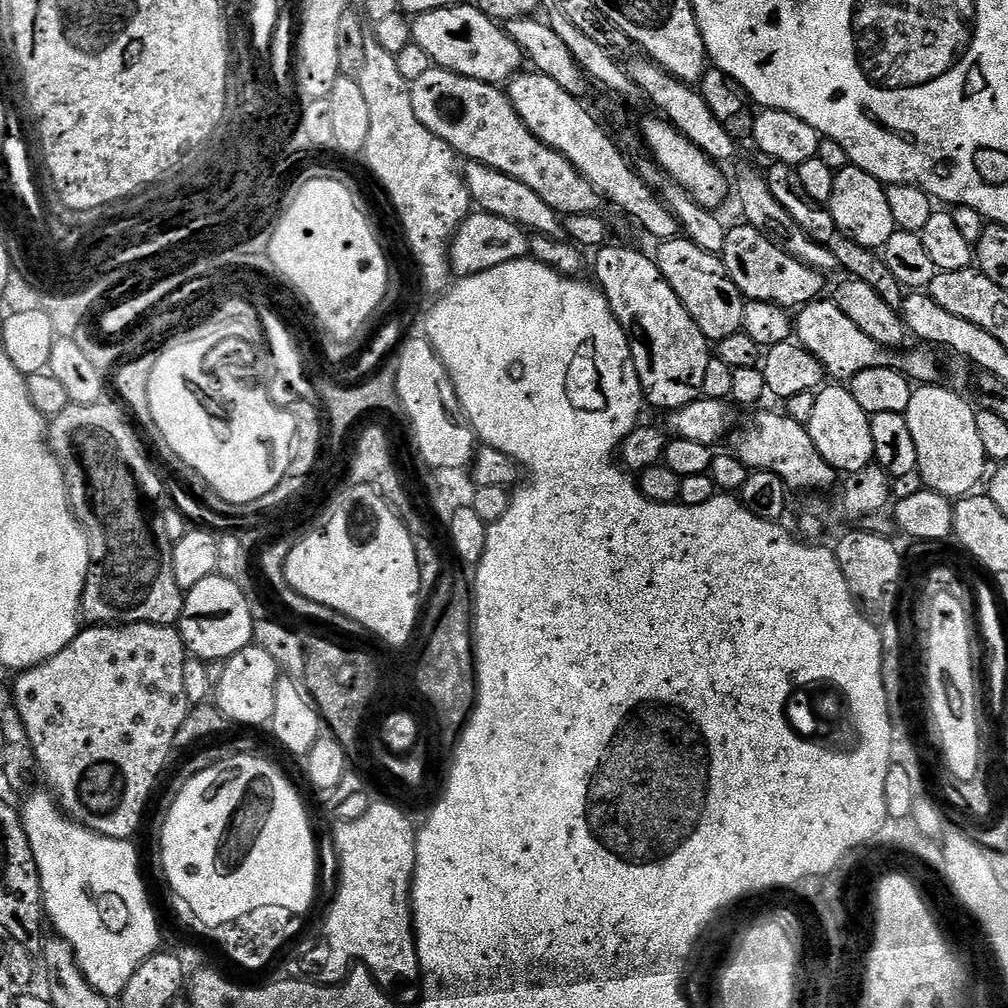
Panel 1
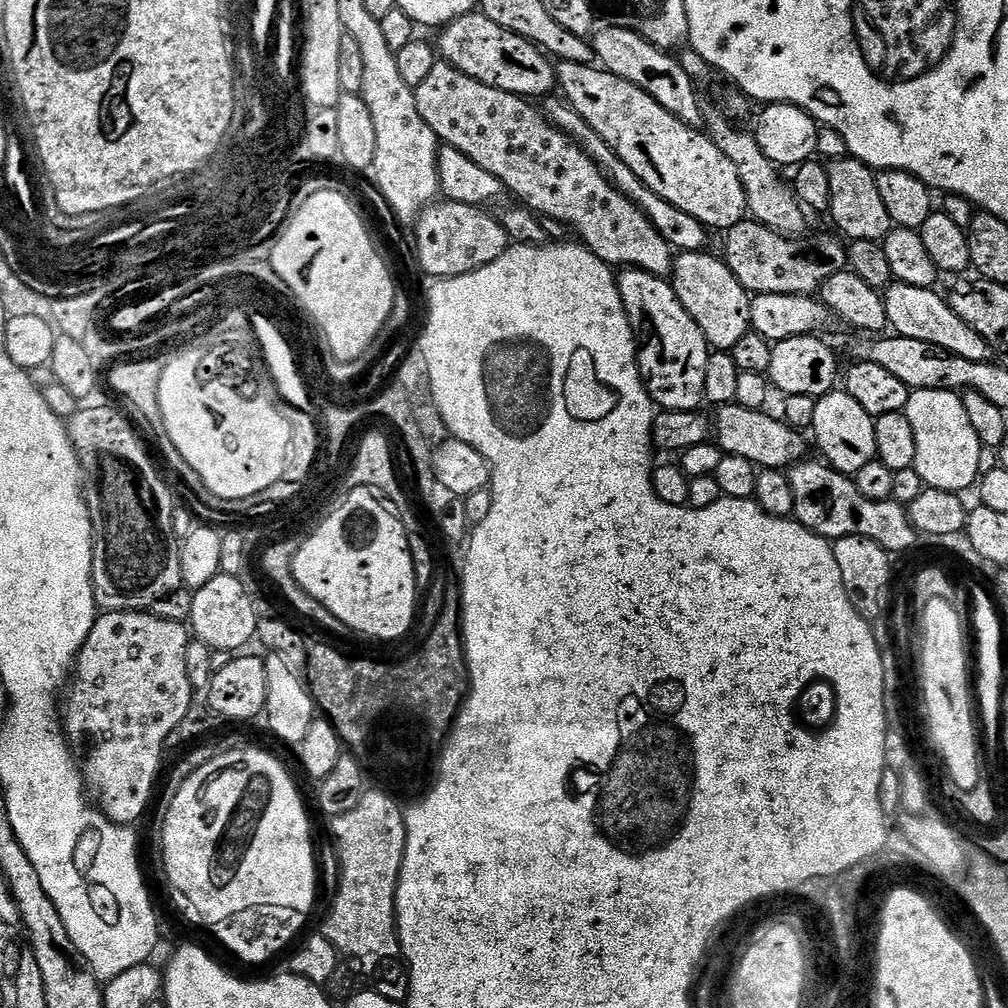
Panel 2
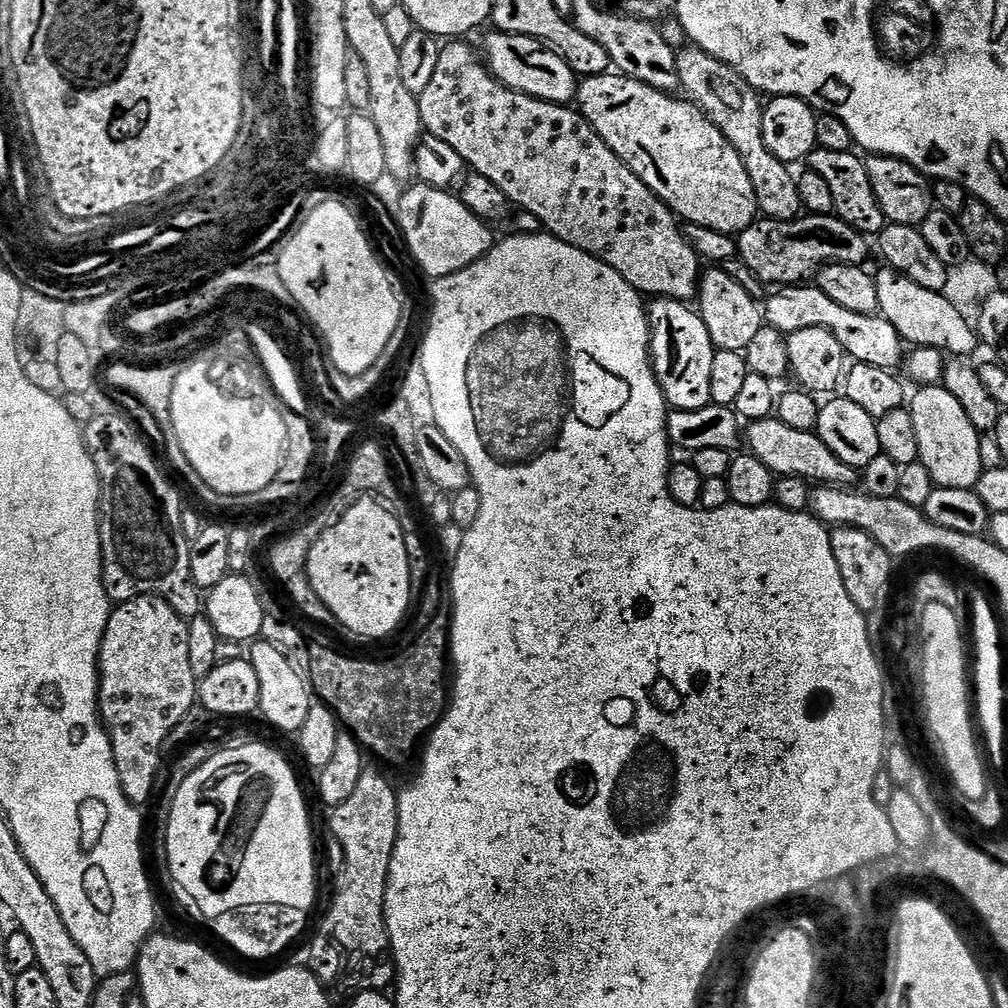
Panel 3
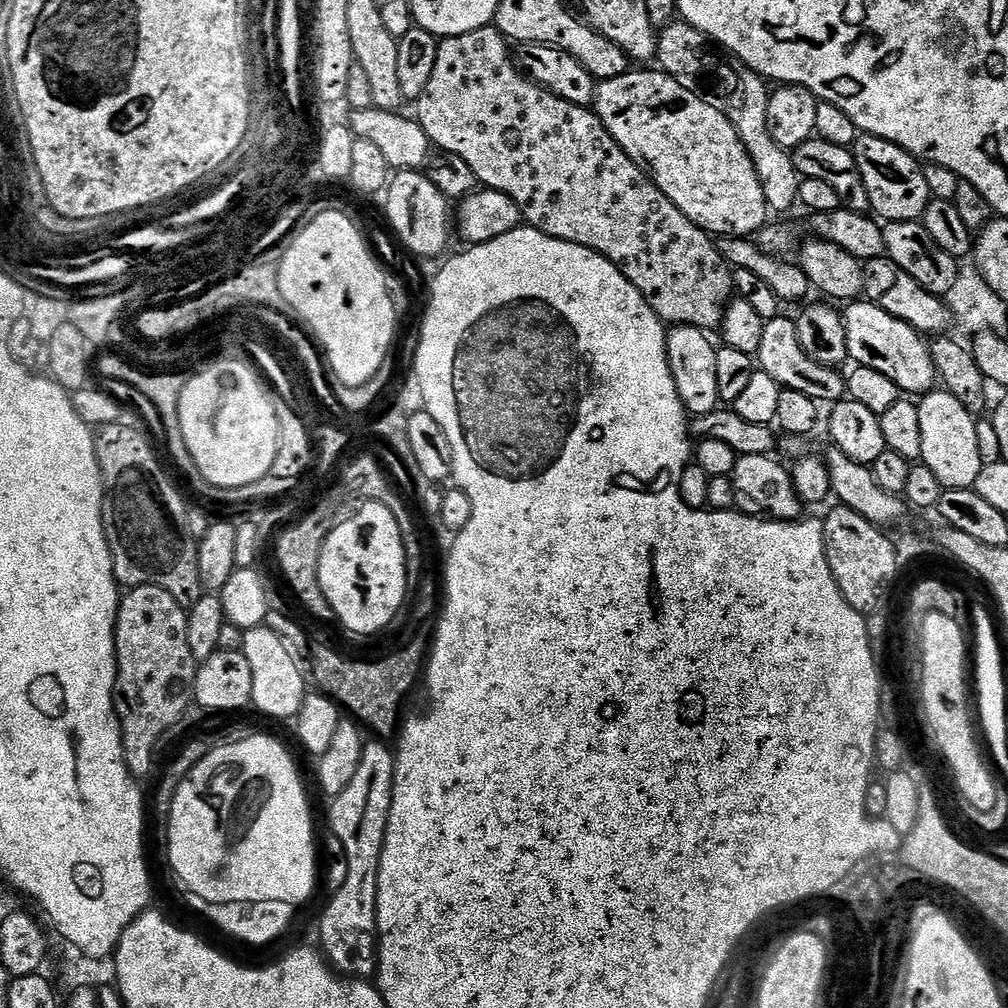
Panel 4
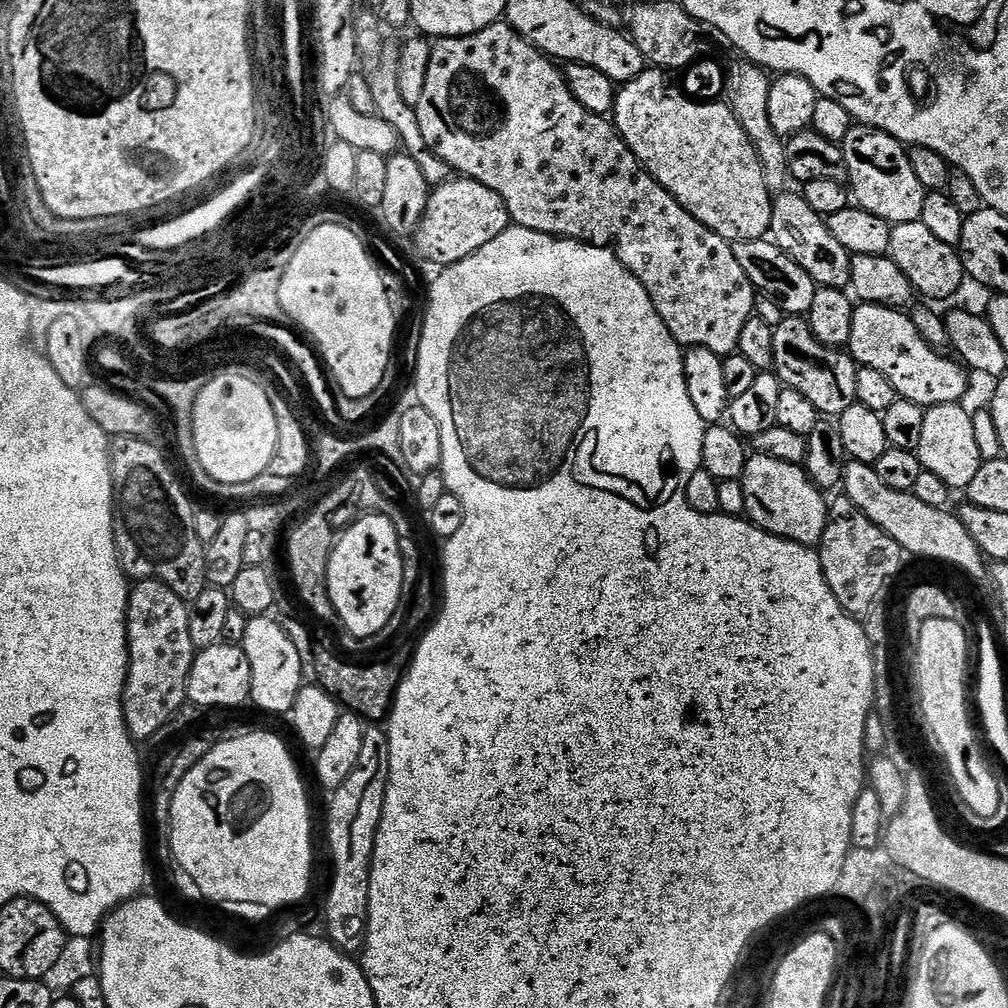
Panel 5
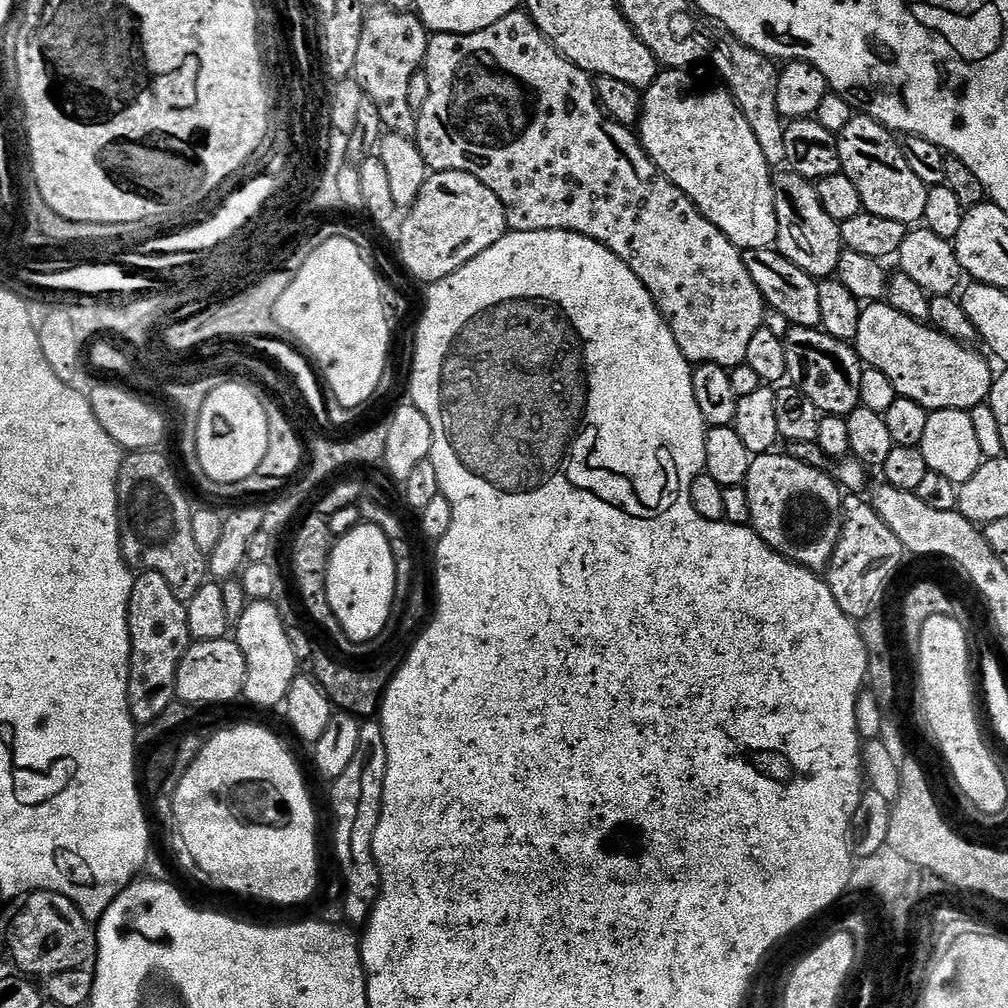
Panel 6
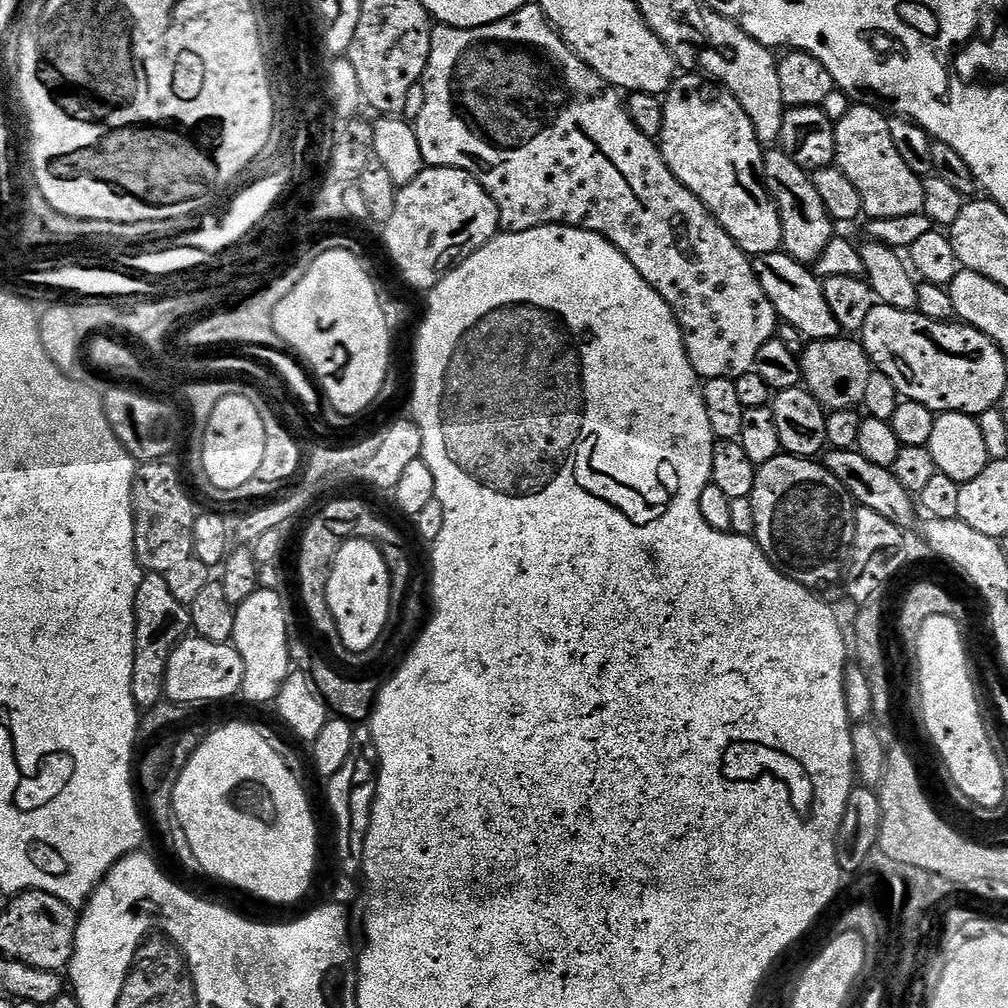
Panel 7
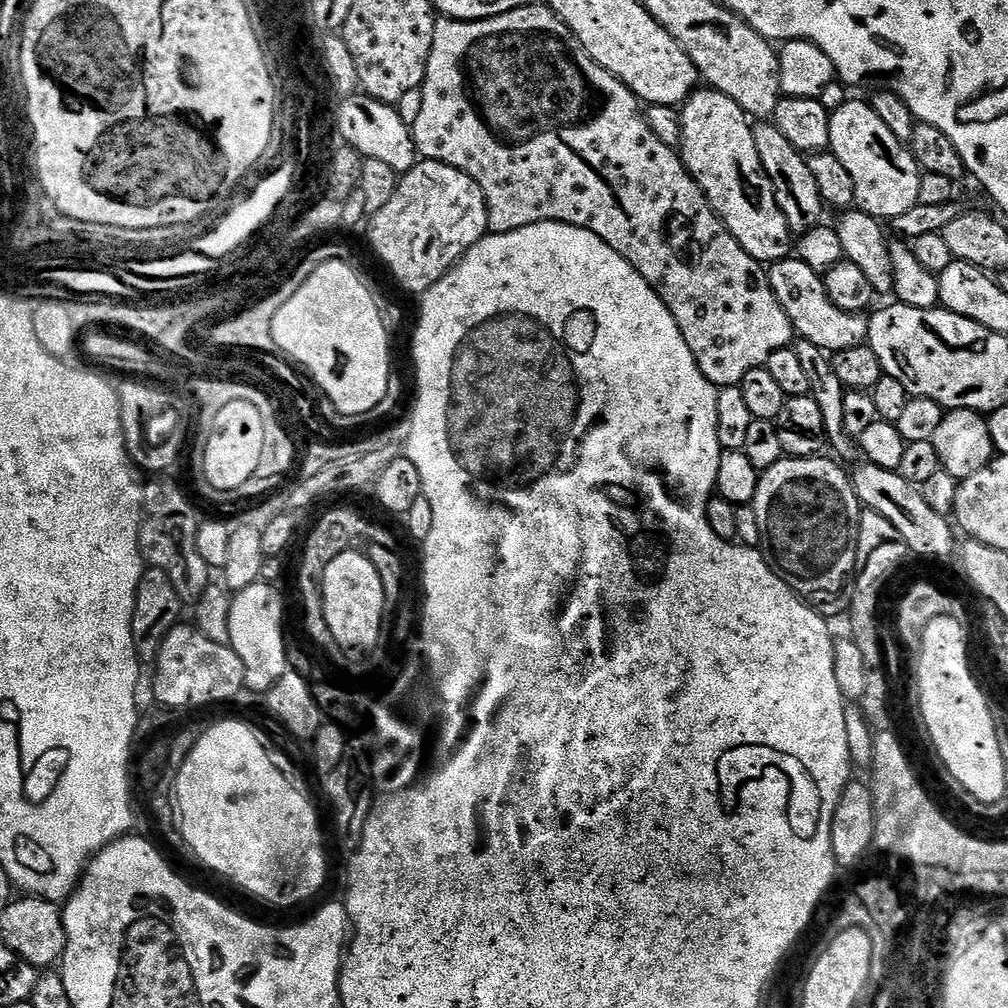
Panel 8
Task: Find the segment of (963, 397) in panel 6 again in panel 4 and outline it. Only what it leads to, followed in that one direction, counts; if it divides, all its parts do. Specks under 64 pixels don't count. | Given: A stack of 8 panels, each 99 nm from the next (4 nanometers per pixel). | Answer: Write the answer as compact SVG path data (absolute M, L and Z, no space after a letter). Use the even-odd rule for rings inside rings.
M852 302L843 309L842 315L848 339L848 354L859 367L879 370L890 382L900 387L901 393L928 394L937 387L938 377L932 356L928 352L925 337L904 320L886 314L871 302Z

